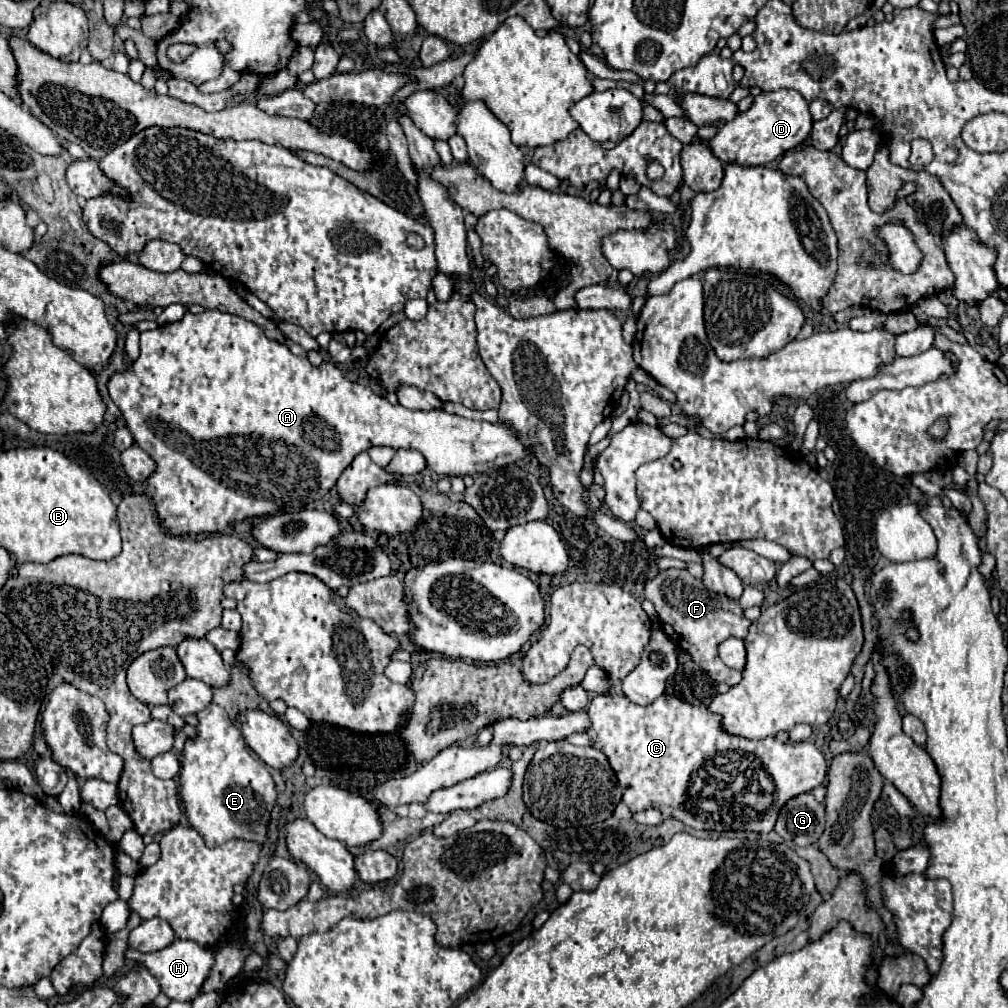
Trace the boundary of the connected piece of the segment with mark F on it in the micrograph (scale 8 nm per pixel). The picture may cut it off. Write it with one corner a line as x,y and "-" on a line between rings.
663,570
651,582
645,584
645,598
655,604
661,626
665,634
685,652
691,654
693,662
697,662
713,680
727,682
735,686
741,682
743,674
739,670
727,668
719,658
719,642
727,638
745,638
749,620
743,616
743,610
737,600
723,596
723,600
707,590
699,578
693,578
687,570

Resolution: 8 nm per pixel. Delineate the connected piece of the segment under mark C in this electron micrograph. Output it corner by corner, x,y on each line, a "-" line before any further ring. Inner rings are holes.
623,694
595,696
587,712
591,718
587,734
591,736
593,746
609,758
619,788
623,790
623,802
633,814
657,808
665,816
673,816
695,830
719,834
729,830
769,834
777,822
779,810
783,810
791,798
813,792
827,776
825,756
813,742
779,742
775,736
747,740
743,736
727,734
719,722
719,714
711,714
707,706
691,706
669,694
663,694
649,706
637,706
-
745,770
753,770
753,782
743,790
735,780
739,774
745,774

